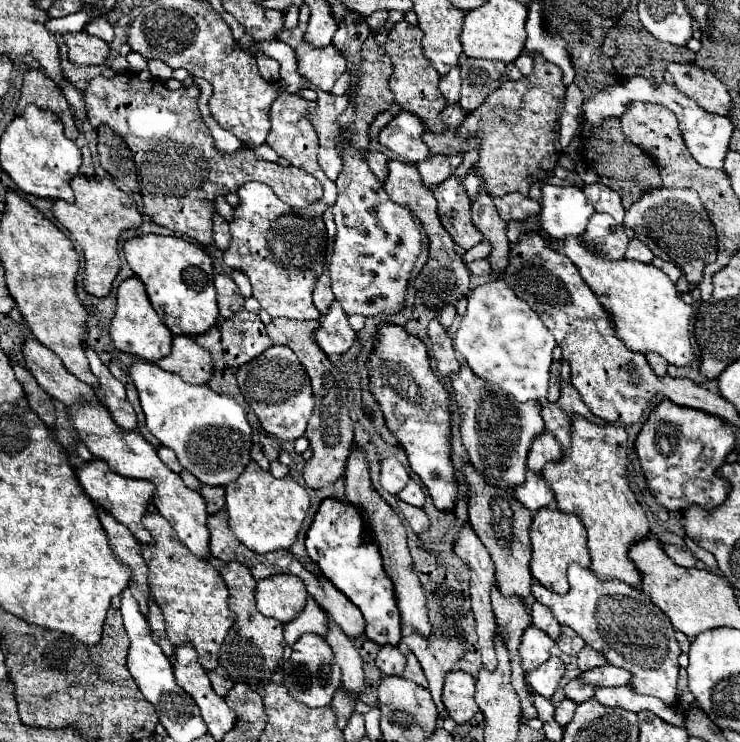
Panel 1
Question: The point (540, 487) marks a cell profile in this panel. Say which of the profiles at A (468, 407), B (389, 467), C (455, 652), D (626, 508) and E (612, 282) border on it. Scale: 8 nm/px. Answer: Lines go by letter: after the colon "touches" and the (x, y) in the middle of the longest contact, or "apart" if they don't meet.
A: touches (521, 483)
B: apart
C: apart
D: touches (549, 486)
E: apart

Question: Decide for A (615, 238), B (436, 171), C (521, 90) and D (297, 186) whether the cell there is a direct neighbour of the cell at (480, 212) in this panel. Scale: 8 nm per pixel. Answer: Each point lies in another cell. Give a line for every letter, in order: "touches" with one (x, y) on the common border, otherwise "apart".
A: apart
B: apart
C: touches (486, 191)
D: apart

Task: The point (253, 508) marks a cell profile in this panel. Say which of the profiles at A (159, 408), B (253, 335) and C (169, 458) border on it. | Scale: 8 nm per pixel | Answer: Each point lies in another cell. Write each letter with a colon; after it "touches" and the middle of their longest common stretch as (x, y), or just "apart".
A: touches (239, 475)
B: apart
C: apart

